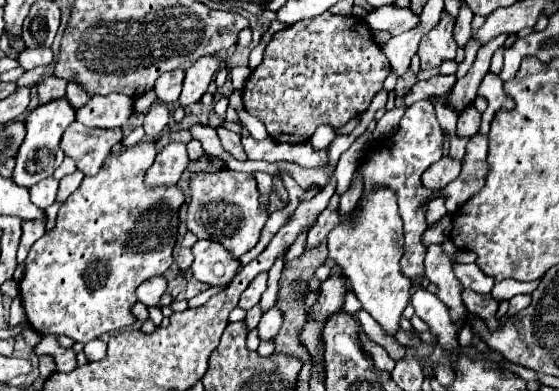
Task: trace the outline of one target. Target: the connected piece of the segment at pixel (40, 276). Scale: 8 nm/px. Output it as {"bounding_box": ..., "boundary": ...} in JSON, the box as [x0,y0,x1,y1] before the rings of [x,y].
{"bounding_box":[20,142,186,342],"boundary":[[[138,142],[122,154],[110,154],[96,176],[84,176],[80,188],[68,196],[58,210],[58,220],[52,232],[44,234],[26,258],[26,272],[20,282],[22,304],[30,326],[46,336],[70,336],[76,342],[90,342],[106,332],[132,326],[132,306],[138,302],[136,288],[152,278],[164,274],[174,262],[172,250],[178,238],[178,210],[186,196],[178,186],[144,186],[144,174],[156,158],[156,142]]]}

